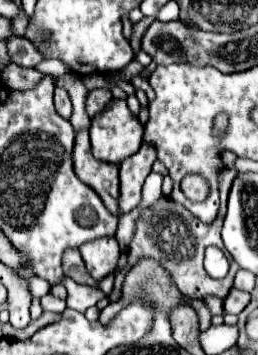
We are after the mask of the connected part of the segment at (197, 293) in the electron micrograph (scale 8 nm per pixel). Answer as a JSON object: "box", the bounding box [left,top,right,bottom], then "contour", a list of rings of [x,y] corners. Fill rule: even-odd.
{"box":[128,196,238,298],"contour":[[[162,196],[154,206],[146,208],[142,212],[142,218],[138,220],[136,224],[136,232],[134,232],[134,238],[132,238],[132,244],[128,248],[128,264],[134,266],[138,262],[138,258],[144,258],[144,256],[152,256],[154,260],[158,260],[166,270],[170,270],[176,286],[180,288],[180,292],[188,298],[202,298],[206,294],[214,294],[218,298],[224,298],[230,288],[232,288],[232,280],[234,280],[234,274],[238,272],[238,264],[230,258],[230,272],[226,278],[222,280],[214,280],[206,274],[204,266],[202,266],[202,260],[204,260],[204,248],[206,246],[218,246],[218,248],[224,248],[222,244],[222,238],[220,238],[220,228],[222,228],[222,220],[226,216],[226,196],[220,198],[220,212],[218,212],[218,218],[212,222],[212,224],[202,224],[198,218],[194,218],[184,206],[180,206],[178,202]],[[170,224],[170,256],[162,250],[162,226]]]}

